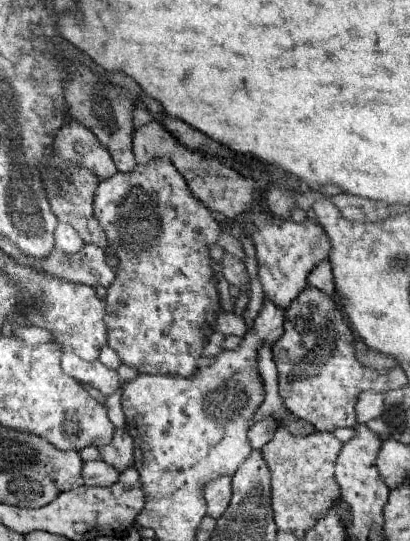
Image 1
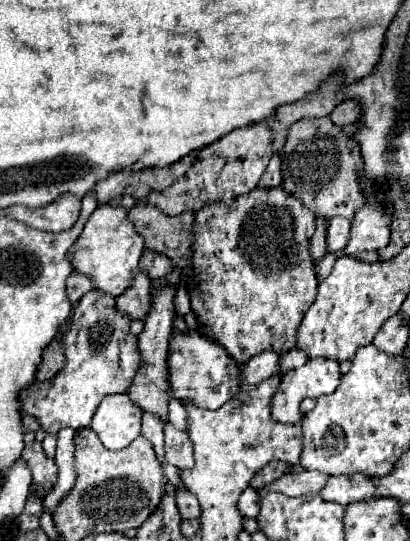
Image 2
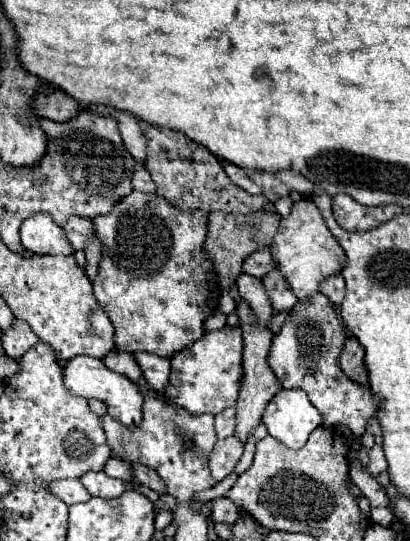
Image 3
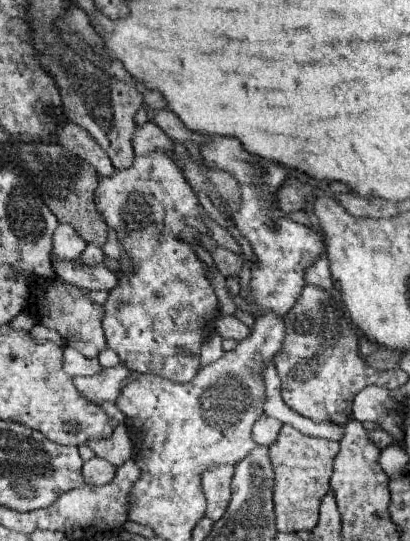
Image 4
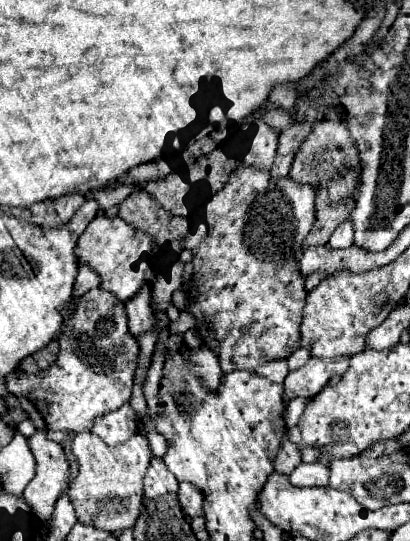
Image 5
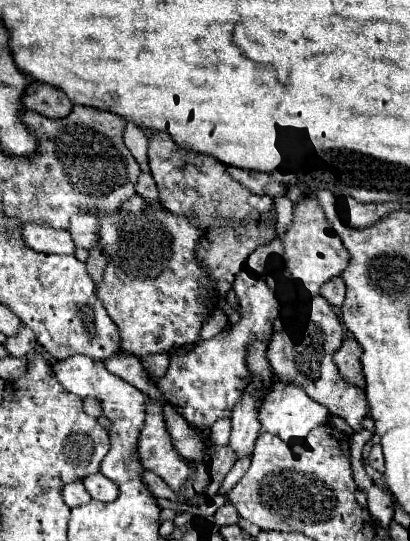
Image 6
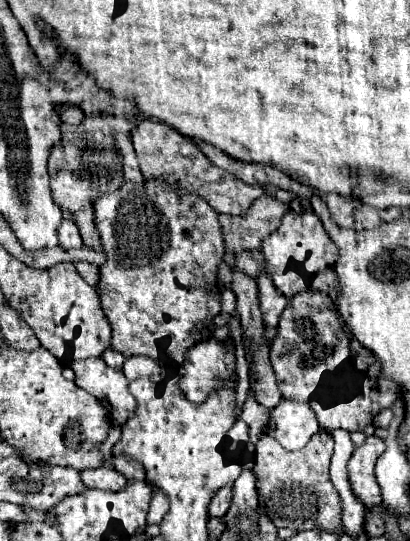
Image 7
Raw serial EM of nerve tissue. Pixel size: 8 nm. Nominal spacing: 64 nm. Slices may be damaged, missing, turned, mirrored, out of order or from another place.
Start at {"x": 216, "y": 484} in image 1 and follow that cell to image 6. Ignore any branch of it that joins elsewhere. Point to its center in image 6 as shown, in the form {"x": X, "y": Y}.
{"x": 227, "y": 516}

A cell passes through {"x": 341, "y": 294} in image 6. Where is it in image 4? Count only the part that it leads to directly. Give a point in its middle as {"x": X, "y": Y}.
{"x": 318, "y": 274}

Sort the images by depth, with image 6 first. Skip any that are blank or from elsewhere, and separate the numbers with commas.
6, 3, 2, 7, 5, 1, 4

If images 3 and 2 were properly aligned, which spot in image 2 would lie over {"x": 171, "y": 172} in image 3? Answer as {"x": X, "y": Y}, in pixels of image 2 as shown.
{"x": 238, "y": 172}

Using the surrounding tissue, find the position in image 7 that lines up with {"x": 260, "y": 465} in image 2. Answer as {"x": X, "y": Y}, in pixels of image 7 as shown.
{"x": 149, "y": 465}

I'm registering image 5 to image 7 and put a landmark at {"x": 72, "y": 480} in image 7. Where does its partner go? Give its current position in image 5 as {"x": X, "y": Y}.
{"x": 337, "y": 480}

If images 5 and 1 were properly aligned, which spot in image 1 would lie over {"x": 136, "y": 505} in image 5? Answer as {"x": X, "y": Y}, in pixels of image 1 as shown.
{"x": 273, "y": 505}

